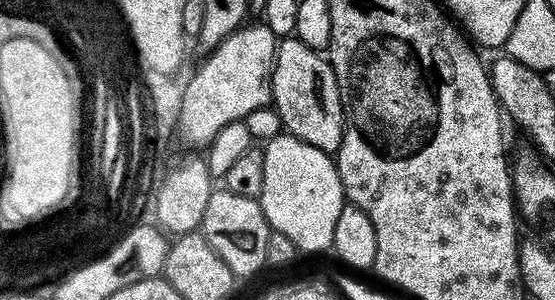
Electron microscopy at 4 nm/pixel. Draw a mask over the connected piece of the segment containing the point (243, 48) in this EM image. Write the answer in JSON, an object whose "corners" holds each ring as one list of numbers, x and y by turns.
{"corners":[[245,24,226,36,184,83,179,129,200,148,207,148,226,124,242,122,250,112,272,106,272,69,275,68,278,36,263,24]]}

